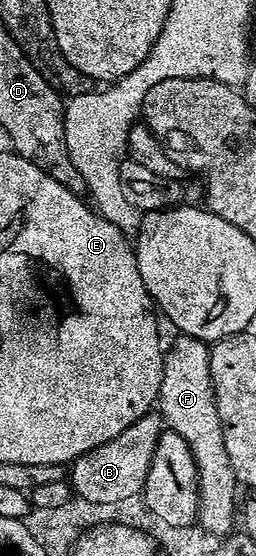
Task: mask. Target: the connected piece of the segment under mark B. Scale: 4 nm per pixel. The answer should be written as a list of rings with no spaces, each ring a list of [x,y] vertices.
[[[149,413],[122,429],[118,437],[110,437],[110,441],[98,445],[87,455],[79,455],[70,467],[71,490],[76,490],[74,492],[79,498],[95,503],[123,501],[125,497],[140,495],[150,473],[150,461],[154,461],[154,449],[158,449],[158,441],[164,430],[164,416]]]

